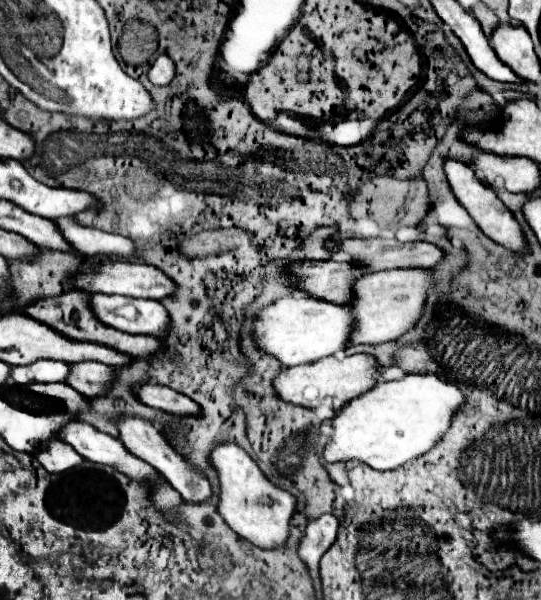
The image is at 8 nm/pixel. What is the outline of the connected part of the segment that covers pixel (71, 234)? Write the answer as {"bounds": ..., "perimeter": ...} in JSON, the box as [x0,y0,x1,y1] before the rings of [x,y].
{"bounds":[54,218,136,260],"perimeter":[[[58,218],[54,222],[58,224],[64,238],[84,256],[132,260],[136,254],[134,242],[126,236],[102,232],[98,228],[84,228],[80,224],[76,224],[74,218]]]}

